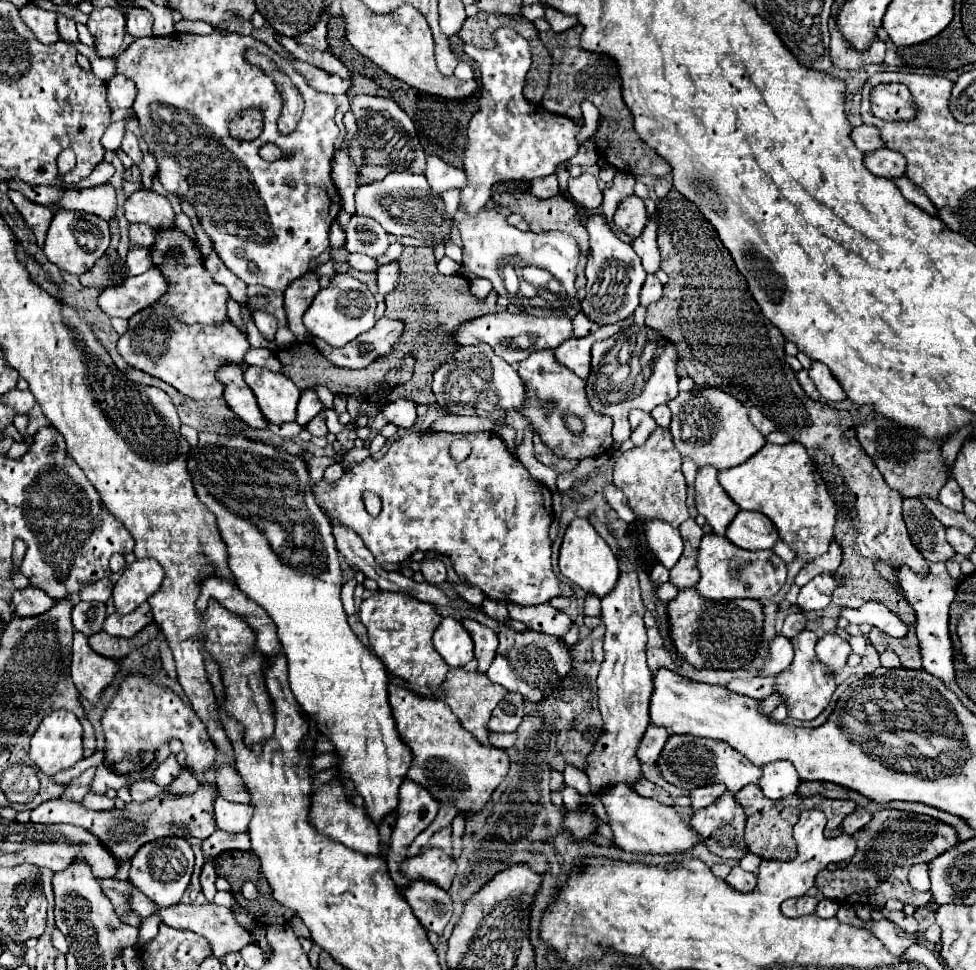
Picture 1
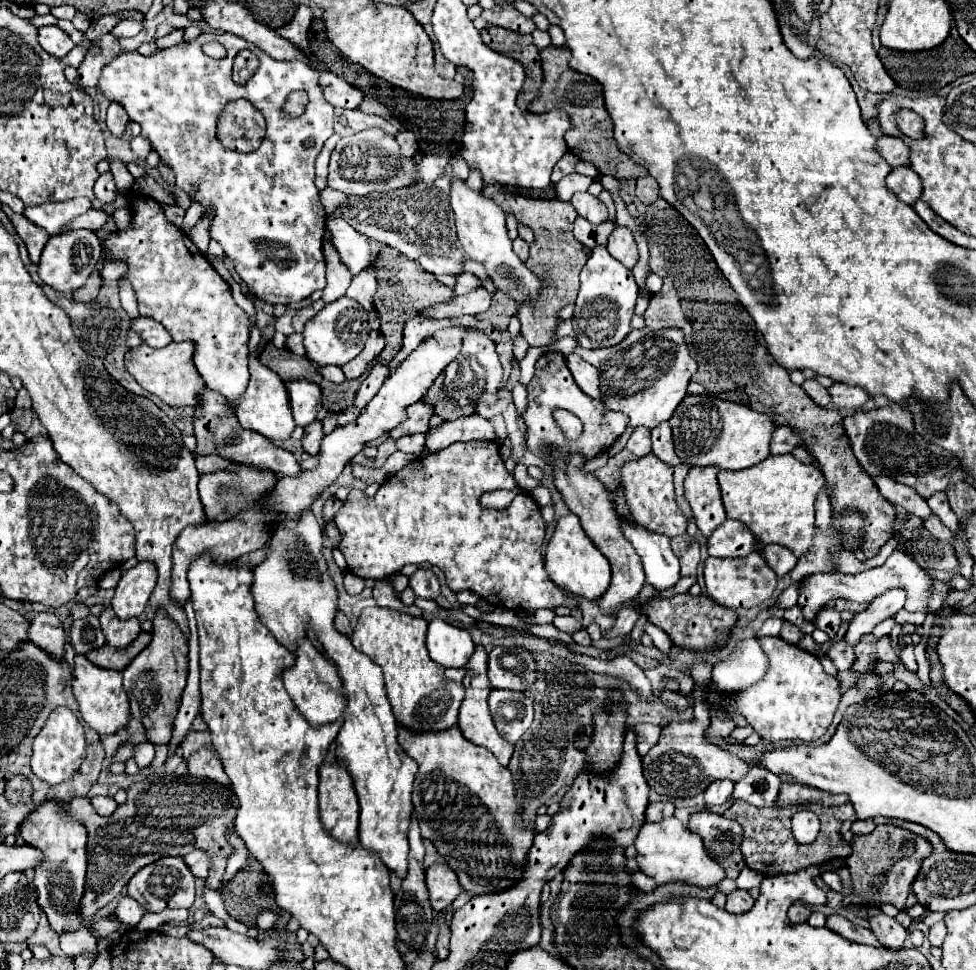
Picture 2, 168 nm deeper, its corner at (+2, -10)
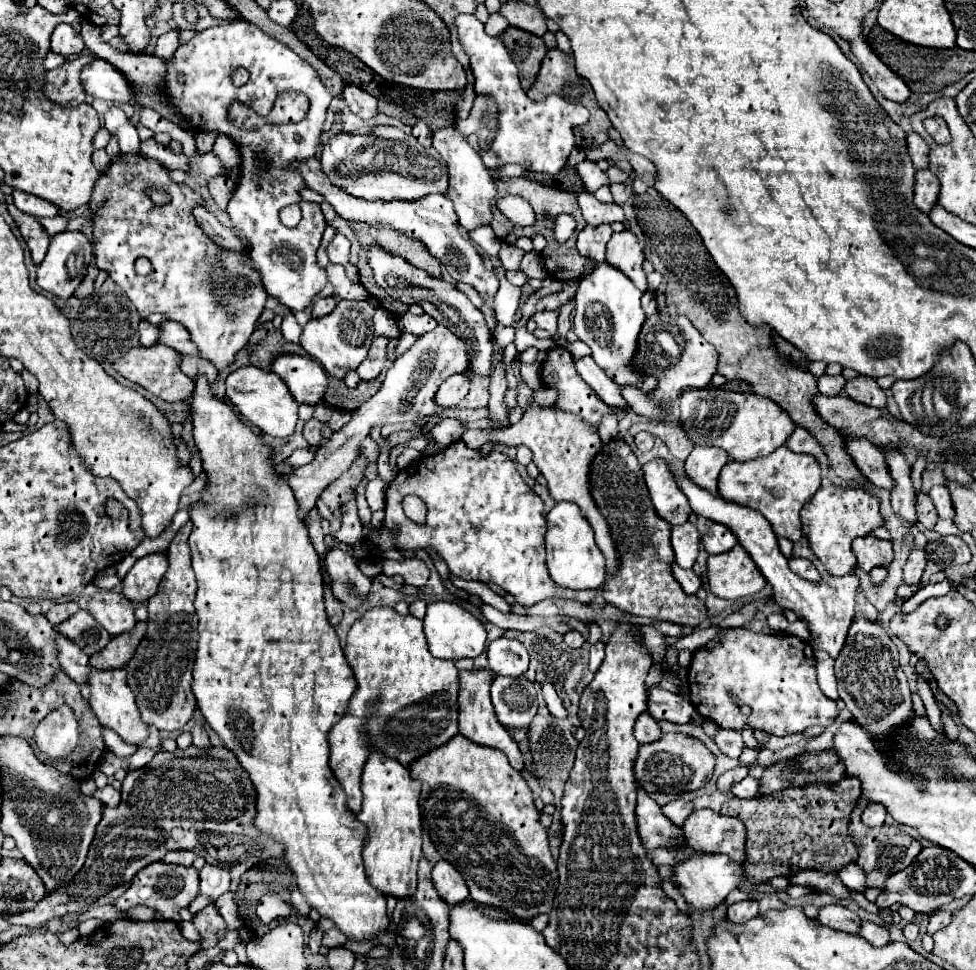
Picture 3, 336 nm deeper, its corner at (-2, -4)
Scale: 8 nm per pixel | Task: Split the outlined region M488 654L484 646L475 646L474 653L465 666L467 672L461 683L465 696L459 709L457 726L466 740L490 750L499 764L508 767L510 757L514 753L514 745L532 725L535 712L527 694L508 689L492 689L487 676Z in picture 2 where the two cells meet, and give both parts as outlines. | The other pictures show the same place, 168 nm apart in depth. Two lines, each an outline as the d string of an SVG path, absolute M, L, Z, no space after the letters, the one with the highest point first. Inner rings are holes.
M475 646L474 653L472 653L468 664L465 666L467 672L461 683L465 689L465 696L459 709L457 726L466 740L469 740L474 745L483 746L490 750L497 758L499 764L508 767L510 757L514 753L514 745L507 743L502 736L499 736L490 716L488 697L491 694L492 686L487 676L488 654L489 652L484 646Z
M491 689L488 704L499 736L516 745L533 722L535 712L528 695L508 689Z

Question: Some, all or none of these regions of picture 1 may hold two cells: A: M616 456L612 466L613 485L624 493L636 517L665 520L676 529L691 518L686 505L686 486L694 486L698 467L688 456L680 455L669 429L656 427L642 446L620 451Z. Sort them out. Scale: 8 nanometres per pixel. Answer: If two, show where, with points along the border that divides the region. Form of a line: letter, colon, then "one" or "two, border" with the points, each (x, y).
A: two, border (683, 457), (680, 469), (687, 485)

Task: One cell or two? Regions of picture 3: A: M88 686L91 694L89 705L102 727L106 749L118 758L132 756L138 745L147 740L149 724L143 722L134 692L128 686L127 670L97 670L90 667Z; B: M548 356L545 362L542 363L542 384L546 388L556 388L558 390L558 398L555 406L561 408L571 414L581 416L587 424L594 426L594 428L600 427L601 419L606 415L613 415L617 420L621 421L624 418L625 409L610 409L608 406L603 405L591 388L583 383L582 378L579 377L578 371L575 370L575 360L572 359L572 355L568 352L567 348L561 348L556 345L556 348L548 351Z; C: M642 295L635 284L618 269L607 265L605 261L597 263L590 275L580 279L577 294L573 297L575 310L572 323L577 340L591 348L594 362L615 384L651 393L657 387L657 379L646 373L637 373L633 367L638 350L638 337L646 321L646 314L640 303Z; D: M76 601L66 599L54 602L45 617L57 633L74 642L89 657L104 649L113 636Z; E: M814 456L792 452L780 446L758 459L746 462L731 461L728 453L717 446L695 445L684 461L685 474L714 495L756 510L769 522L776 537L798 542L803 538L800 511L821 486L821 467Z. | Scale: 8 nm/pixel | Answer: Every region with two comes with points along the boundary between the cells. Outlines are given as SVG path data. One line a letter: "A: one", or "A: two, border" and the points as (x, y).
A: two, border (102, 727), (112, 729), (124, 741), (132, 743), (137, 747)
B: one
C: one
D: two, border (82, 607), (68, 617), (55, 627)
E: two, border (730, 460), (721, 468), (717, 478), (716, 487), (719, 494)

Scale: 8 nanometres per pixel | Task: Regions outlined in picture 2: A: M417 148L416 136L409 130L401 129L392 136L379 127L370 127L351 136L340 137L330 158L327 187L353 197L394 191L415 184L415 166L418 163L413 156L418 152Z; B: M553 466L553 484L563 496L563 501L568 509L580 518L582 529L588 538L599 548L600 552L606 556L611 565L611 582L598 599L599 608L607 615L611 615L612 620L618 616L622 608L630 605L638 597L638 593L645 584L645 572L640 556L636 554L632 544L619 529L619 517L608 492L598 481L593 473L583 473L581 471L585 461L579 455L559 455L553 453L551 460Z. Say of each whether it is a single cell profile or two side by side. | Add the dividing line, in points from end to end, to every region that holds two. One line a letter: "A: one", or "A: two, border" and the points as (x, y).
A: two, border (393, 136), (400, 152), (405, 157), (412, 157)
B: one

